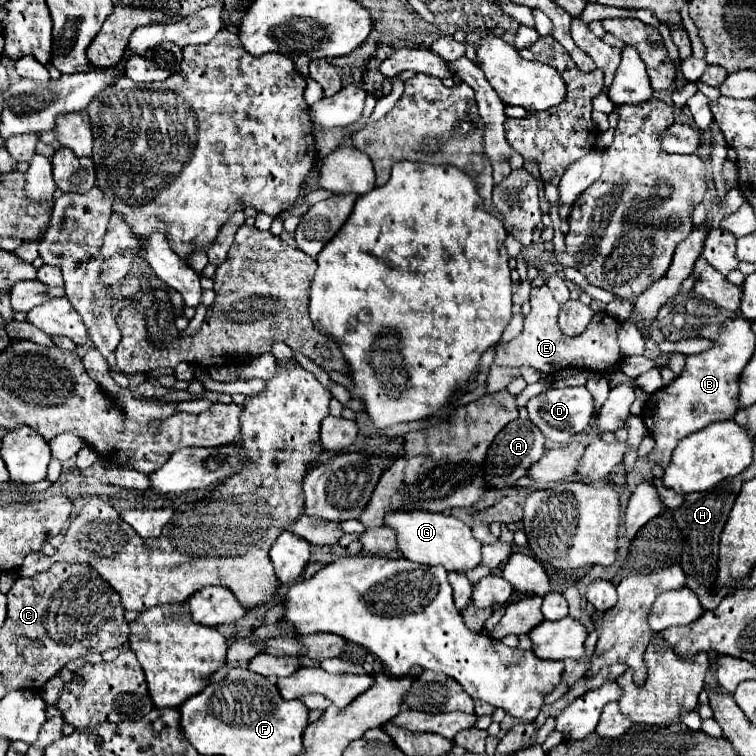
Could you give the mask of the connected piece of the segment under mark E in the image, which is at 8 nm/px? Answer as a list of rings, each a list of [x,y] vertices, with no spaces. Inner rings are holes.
[[[543,284],[541,288],[531,290],[531,312],[525,316],[523,330],[517,338],[507,344],[495,346],[495,364],[499,366],[531,366],[543,374],[557,374],[565,368],[583,368],[591,372],[607,372],[609,366],[619,366],[623,354],[617,342],[619,322],[607,312],[597,312],[583,334],[565,336],[557,326],[559,304],[553,298],[551,290]]]

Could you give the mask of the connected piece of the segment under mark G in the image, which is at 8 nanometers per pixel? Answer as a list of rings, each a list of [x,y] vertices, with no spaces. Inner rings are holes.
[[[395,510],[385,516],[385,524],[397,532],[397,550],[411,562],[443,564],[445,570],[463,572],[481,562],[481,542],[471,534],[471,528],[455,516],[427,510]]]

